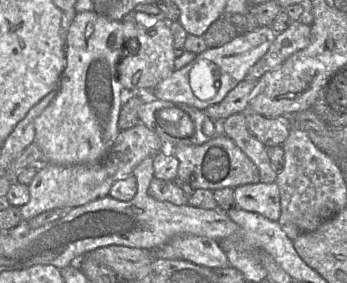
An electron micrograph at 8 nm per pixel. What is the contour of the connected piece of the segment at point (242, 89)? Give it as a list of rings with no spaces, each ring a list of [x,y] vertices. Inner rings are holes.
[[[244,79],[217,104],[207,107],[205,112],[212,118],[225,120],[230,115],[246,112],[257,81]]]

